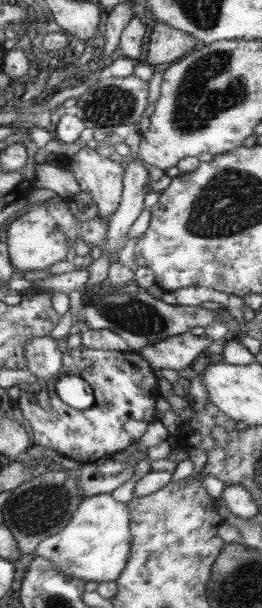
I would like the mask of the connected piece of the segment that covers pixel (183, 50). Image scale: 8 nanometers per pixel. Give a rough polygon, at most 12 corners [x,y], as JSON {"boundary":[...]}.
{"boundary":[[156,21],[146,63],[183,59],[199,45],[191,33]]}

